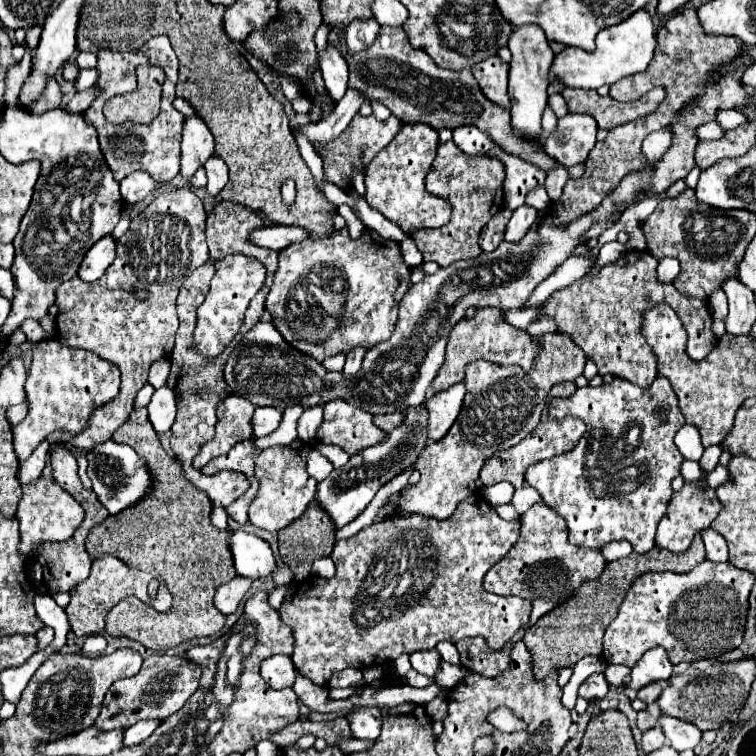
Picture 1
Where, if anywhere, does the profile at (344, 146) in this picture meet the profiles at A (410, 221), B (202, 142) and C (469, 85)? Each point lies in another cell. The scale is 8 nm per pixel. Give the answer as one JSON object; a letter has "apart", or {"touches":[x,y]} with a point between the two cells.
{"A":{"touches":[385,146]},"B":"apart","C":{"touches":[399,117]}}

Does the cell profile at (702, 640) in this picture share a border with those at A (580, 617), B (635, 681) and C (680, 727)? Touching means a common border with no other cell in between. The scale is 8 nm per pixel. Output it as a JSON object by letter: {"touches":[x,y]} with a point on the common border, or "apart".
{"A":{"touches":[628,589]},"B":{"touches":[653,648]},"C":"apart"}

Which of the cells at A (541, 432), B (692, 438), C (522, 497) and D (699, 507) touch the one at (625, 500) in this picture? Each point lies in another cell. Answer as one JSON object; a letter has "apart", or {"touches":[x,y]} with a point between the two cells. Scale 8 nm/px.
{"A":{"touches":[563,452]},"B":{"touches":[676,444]},"C":{"touches":[536,490]},"D":{"touches":[661,518]}}

